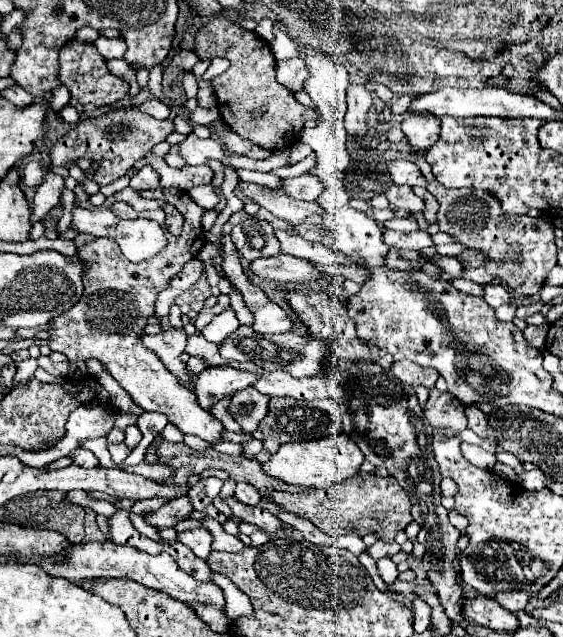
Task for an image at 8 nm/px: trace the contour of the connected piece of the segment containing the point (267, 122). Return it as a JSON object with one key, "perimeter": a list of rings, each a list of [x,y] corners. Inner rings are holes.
{"perimeter":[[[223,17],[223,25],[203,25],[197,31],[193,51],[199,55],[199,59],[229,59],[231,67],[211,83],[217,95],[221,119],[237,135],[243,135],[243,139],[251,139],[253,143],[269,151],[285,149],[299,139],[297,135],[301,133],[305,121],[317,119],[317,113],[311,107],[301,105],[287,87],[277,83],[273,53],[269,49],[269,43],[263,41],[257,33],[227,23],[227,19]],[[251,109],[261,109],[263,119],[253,121]]]}

